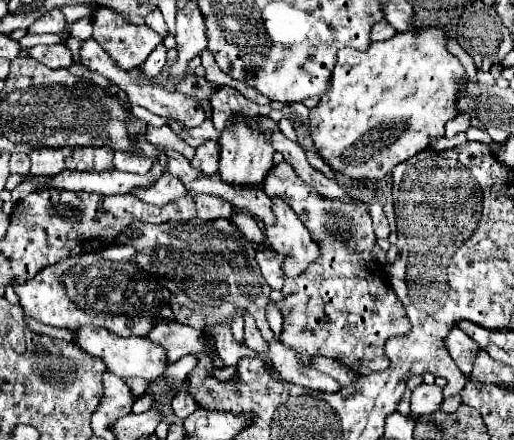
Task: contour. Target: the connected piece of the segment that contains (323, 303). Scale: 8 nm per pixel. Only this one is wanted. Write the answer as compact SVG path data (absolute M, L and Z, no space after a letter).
M285 160L269 170L263 190L267 196L283 196L321 248L319 260L305 270L305 276L285 280L281 290L283 300L275 302L285 322L281 340L297 350L303 360L313 354L321 354L339 360L361 376L385 370L389 360L383 352L383 344L391 336L407 334L411 324L403 304L395 292L387 288L383 270L373 266L371 248L377 238L365 204L357 202L351 206L319 196L313 188L299 180L291 164Z

